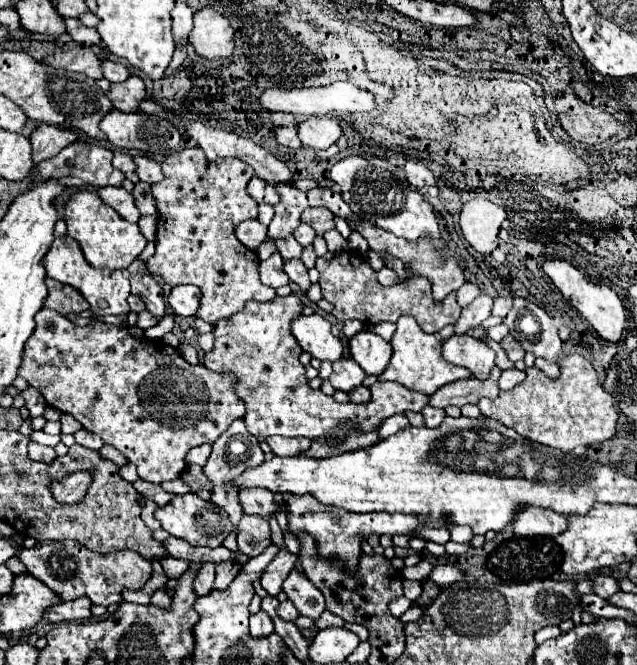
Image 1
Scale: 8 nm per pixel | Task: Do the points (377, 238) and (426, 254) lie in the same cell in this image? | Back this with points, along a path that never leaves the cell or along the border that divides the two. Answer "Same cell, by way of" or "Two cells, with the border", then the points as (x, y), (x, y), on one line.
Same cell, by way of (393, 249)

